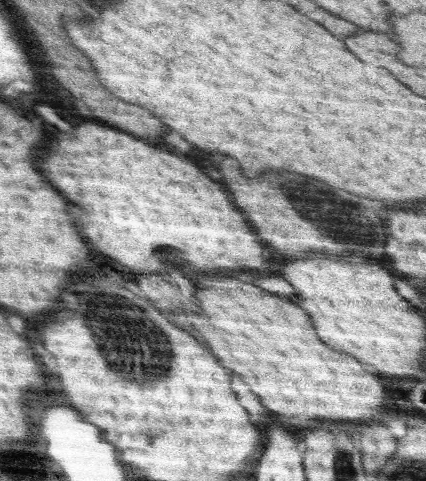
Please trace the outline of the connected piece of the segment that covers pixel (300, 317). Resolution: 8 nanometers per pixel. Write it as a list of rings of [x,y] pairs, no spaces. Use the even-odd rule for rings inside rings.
[[[204,276],[198,278],[198,288],[206,292],[218,292],[218,294],[198,294],[198,300],[204,308],[204,316],[192,314],[194,328],[204,336],[204,340],[210,344],[210,350],[220,360],[222,366],[234,370],[252,386],[252,394],[268,406],[280,422],[288,422],[288,426],[296,428],[312,428],[324,422],[330,424],[362,424],[380,420],[384,410],[384,388],[378,382],[376,376],[368,374],[360,362],[354,358],[340,354],[332,348],[328,348],[314,332],[312,320],[306,312],[296,308],[294,304],[280,300],[276,294],[268,290],[260,290],[256,286],[244,284],[236,278],[220,278],[220,276]]]

